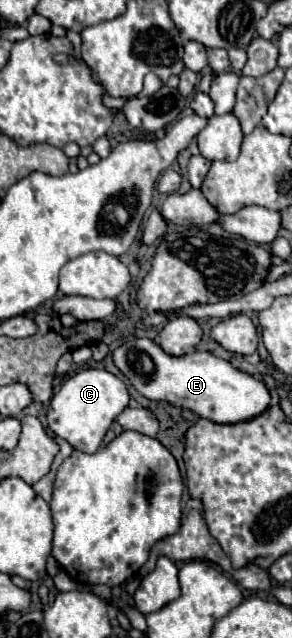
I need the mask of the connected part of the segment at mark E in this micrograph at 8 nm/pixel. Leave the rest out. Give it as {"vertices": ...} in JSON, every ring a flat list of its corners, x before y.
{"vertices":[[132,339,120,345,112,357,116,367,146,399,168,401,174,407,190,409,214,423,242,423,264,413,270,405,270,393,260,379,254,379,236,369,230,361,214,357,212,353,194,351,182,357,172,357,150,339]]}

